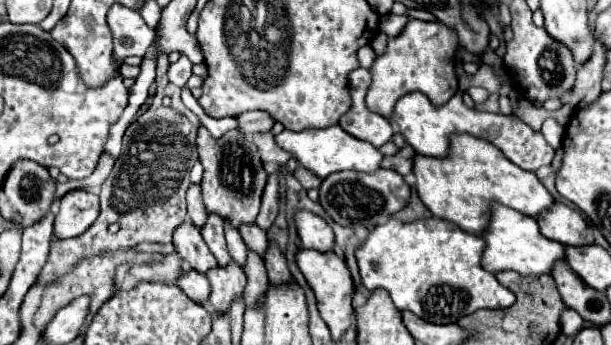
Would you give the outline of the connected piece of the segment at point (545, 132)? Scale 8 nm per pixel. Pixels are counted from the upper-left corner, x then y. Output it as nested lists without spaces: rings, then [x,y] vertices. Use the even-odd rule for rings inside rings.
[[[546,120],[542,124],[542,136],[546,138],[546,142],[558,150],[562,146],[562,136],[564,136],[564,128],[556,122],[556,120]]]

